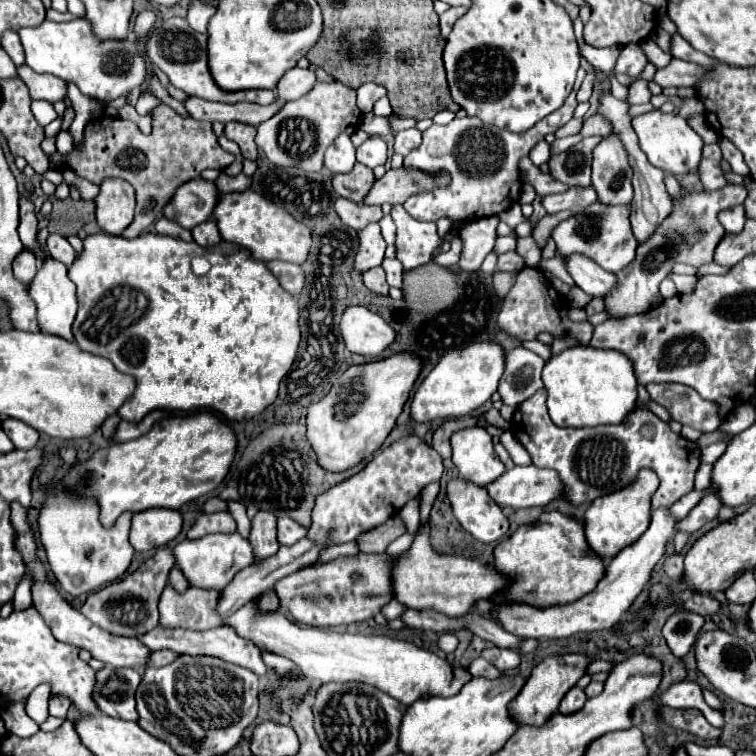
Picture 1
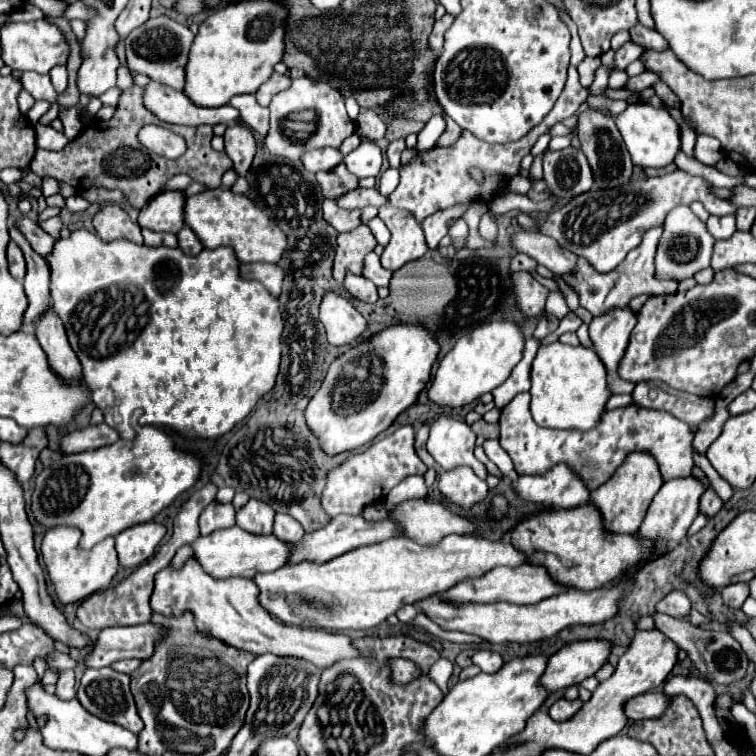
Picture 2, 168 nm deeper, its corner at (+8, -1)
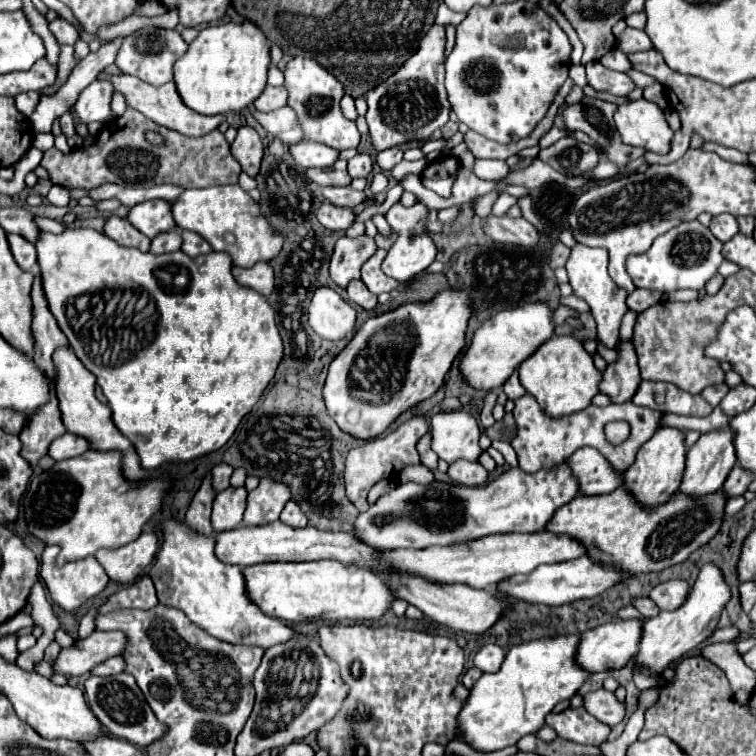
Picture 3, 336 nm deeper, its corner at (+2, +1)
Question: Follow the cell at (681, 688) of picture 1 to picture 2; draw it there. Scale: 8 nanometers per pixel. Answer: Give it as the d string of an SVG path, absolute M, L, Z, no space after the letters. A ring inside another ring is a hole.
M652 691L644 695L636 695L624 703L624 713L628 719L644 719L644 717L656 717L662 715L668 707L670 699L662 691Z

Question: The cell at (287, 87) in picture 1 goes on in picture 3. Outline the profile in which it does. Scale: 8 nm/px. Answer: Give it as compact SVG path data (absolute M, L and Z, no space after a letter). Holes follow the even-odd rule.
M266 85L264 93L254 101L254 107L258 111L274 111L278 107L284 107L286 105L286 99L288 99L288 91L286 87L272 87L272 85Z

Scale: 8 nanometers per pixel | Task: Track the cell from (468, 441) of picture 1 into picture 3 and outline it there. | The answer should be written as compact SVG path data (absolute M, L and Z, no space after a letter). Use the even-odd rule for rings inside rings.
M460 409L460 411L440 411L432 415L432 449L436 455L448 463L458 459L478 461L482 449L476 443L480 439L480 427L476 419Z

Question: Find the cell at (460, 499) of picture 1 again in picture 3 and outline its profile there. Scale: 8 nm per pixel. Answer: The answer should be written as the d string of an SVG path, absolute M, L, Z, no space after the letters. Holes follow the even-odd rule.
M456 461L448 467L448 477L456 485L466 485L466 487L480 487L486 485L488 481L488 471L480 463L470 463L470 461Z

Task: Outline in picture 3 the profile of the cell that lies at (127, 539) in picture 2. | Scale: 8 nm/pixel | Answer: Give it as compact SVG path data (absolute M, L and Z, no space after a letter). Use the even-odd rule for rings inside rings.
M140 533L138 539L118 549L100 549L96 559L106 569L108 577L118 583L132 583L156 557L158 537L154 533Z

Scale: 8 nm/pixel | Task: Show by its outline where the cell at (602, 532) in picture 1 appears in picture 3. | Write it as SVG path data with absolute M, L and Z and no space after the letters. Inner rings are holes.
M660 427L650 441L646 441L638 455L636 461L622 473L622 483L624 489L630 491L634 501L642 507L658 507L664 505L672 493L678 489L684 473L684 431L674 429L674 427Z

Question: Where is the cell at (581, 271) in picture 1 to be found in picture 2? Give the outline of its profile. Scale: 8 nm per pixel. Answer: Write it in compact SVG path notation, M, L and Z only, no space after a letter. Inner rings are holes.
M518 231L510 237L510 245L518 253L530 255L532 259L536 259L540 265L548 267L556 275L570 273L576 265L576 255L560 247L552 237L542 235L538 231Z

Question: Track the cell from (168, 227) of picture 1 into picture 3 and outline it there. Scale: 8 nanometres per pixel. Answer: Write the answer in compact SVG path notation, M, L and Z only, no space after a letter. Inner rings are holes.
M172 229L172 231L166 231L166 233L160 233L152 239L152 245L150 245L150 253L154 255L162 255L162 253L172 253L172 251L178 251L182 245L182 237L180 237L180 231L178 229Z

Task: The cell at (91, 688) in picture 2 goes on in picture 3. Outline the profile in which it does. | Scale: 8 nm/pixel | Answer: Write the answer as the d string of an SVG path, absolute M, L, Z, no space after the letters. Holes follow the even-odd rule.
M118 673L110 677L96 677L90 675L84 683L86 687L86 701L94 715L102 721L102 725L116 737L124 737L138 747L146 747L150 741L158 739L164 733L164 725L154 717L152 709L148 707L136 679L128 673Z

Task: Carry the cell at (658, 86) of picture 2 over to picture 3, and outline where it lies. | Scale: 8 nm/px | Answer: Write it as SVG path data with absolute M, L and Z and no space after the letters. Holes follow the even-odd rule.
M628 71L628 75L634 79L634 83L638 85L638 87L650 87L650 85L654 85L654 83L658 83L654 77L650 77L650 75L646 75L646 73L642 73L642 71Z

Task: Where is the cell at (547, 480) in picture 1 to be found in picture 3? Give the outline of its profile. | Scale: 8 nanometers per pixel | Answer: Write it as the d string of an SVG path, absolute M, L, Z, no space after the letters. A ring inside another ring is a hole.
M594 447L578 449L566 459L566 465L578 479L582 495L602 495L622 487L622 473L616 473Z

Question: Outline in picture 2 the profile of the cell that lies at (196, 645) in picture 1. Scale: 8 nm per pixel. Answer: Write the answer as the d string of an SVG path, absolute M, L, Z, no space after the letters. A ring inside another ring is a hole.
M150 623L136 627L106 627L98 633L92 651L84 657L84 665L100 669L120 659L148 659L162 635L164 629Z

